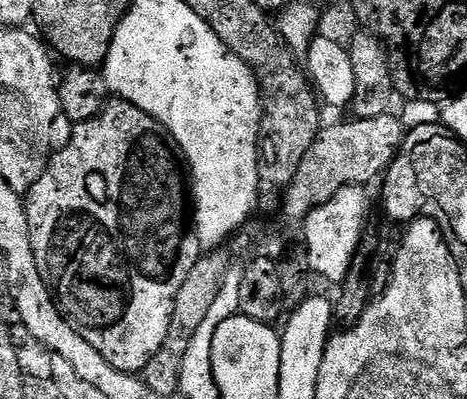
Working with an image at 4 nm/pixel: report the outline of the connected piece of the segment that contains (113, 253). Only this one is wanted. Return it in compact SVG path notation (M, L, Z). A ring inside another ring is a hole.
M111 98L102 112L92 121L74 124L72 139L64 149L53 152L50 163L44 169L40 181L32 185L32 189L25 192L26 212L28 213L28 229L32 233L32 253L36 253L36 265L40 269L40 277L50 287L50 293L54 296L58 311L112 365L112 369L120 369L131 373L141 373L144 365L156 357L156 349L164 345L168 337L168 325L172 321L172 309L176 305L176 293L180 293L180 285L188 278L188 273L202 258L204 248L200 245L198 230L194 227L194 208L192 206L192 180L188 174L186 156L178 147L170 130L160 121L156 121L144 109L132 105L126 99Z

